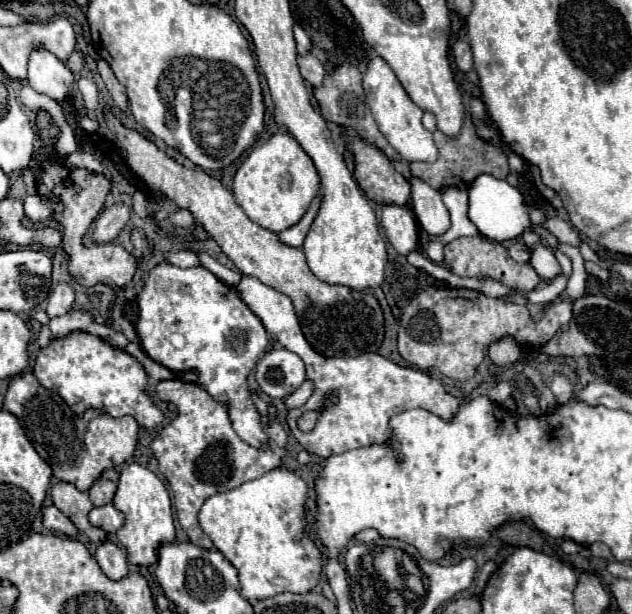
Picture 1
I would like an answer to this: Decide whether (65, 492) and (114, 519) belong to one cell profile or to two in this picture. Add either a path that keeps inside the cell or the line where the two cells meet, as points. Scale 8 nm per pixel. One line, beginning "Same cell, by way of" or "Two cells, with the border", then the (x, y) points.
Two cells, with the border (95, 507), (88, 514), (90, 524), (105, 530), (109, 537)

